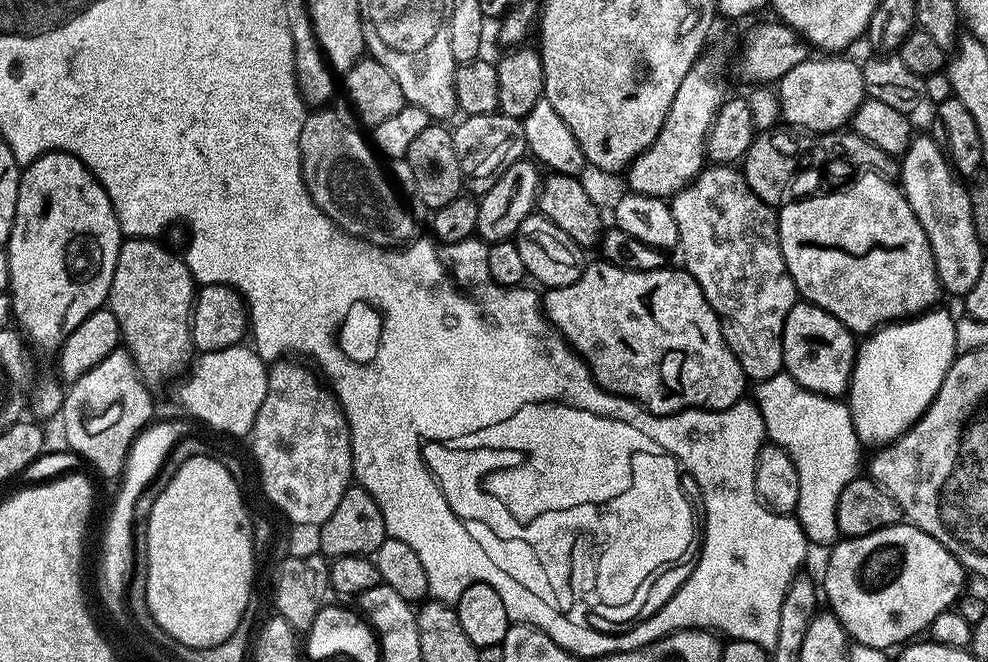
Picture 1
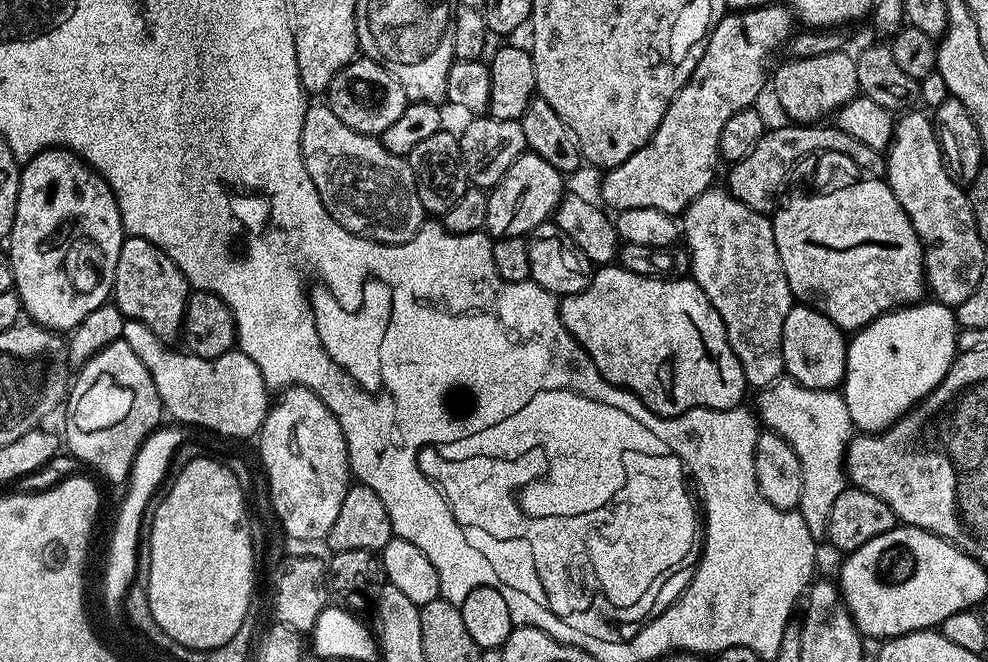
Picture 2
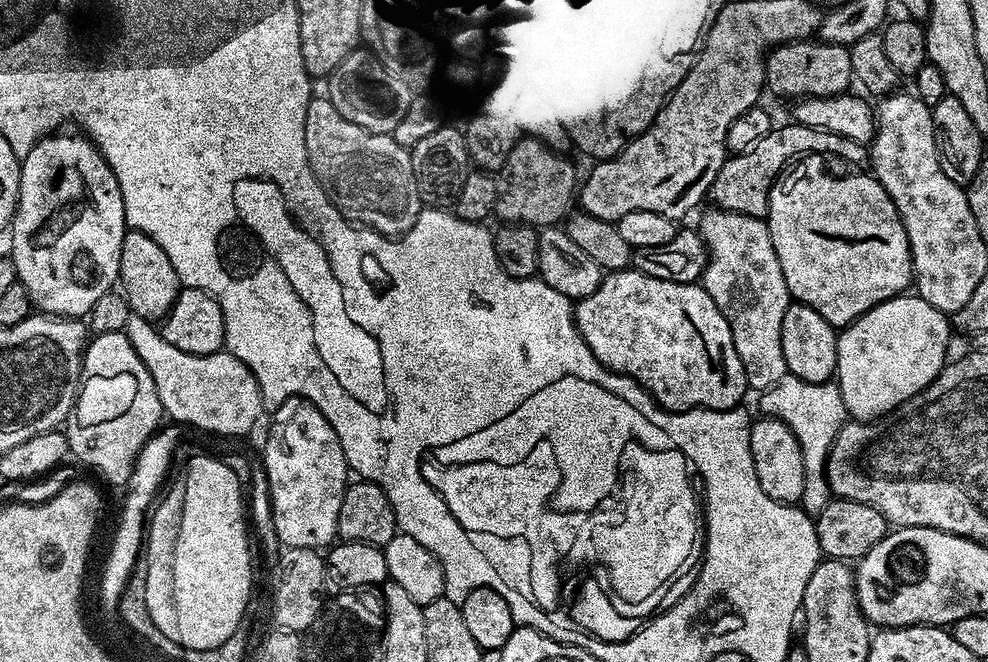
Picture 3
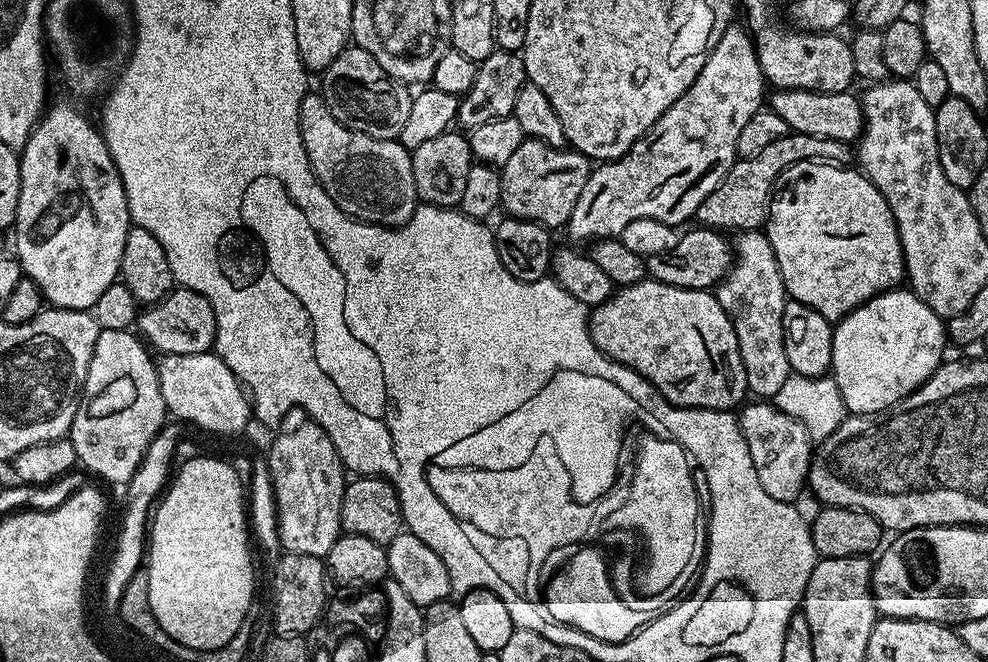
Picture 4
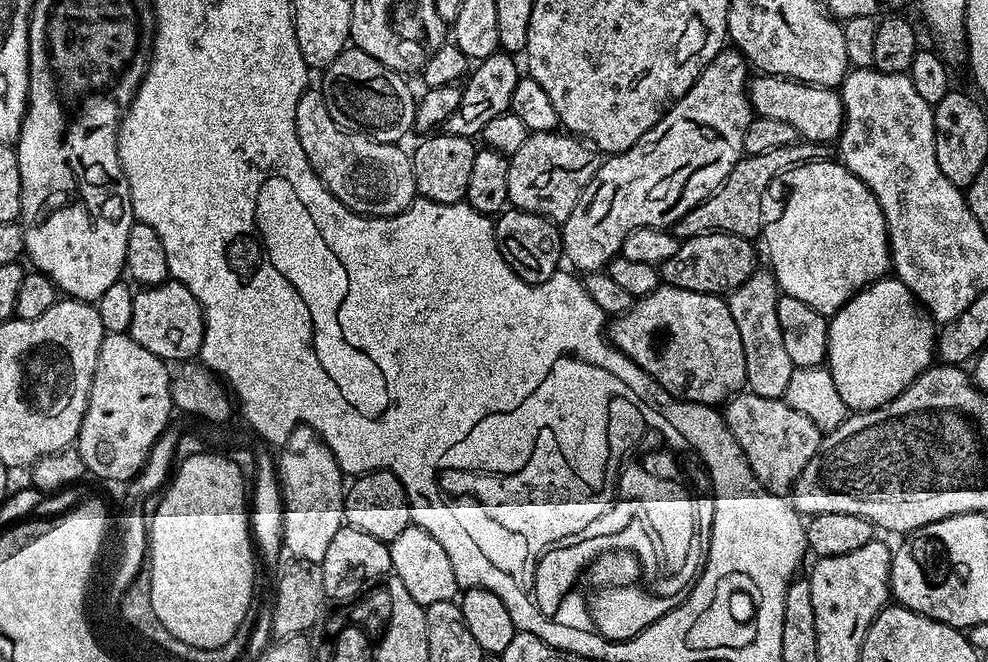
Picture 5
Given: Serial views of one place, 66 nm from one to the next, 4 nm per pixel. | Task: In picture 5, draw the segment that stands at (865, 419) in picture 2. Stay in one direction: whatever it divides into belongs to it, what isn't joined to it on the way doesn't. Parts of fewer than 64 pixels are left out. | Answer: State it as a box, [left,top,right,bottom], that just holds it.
[826,278,937,412]

